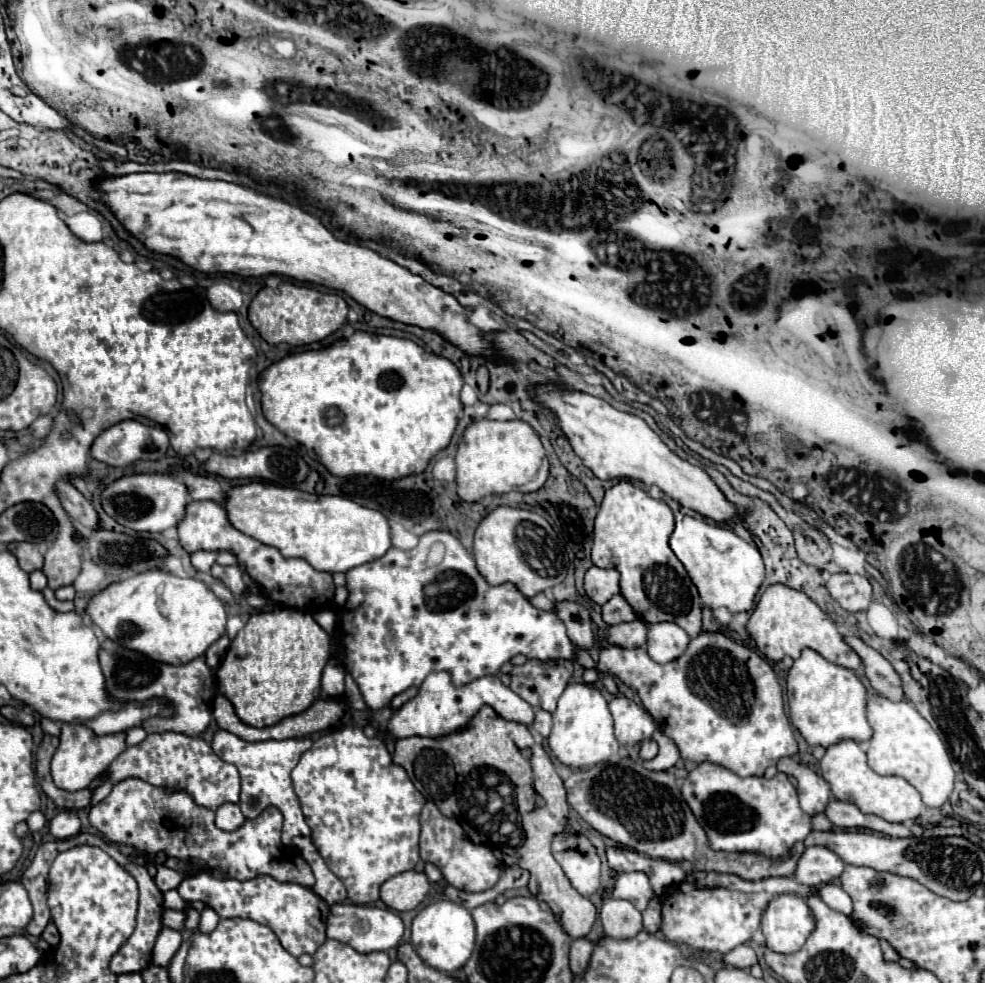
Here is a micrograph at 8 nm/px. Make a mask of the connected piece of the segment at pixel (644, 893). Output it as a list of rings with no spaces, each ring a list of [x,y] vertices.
[[[631,871],[631,873],[621,873],[615,879],[615,889],[613,897],[627,899],[631,901],[639,911],[645,911],[651,897],[653,897],[653,887],[649,883],[649,877],[641,871]]]

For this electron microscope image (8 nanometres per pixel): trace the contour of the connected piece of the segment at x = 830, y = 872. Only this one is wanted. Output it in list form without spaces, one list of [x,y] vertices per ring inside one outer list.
[[[807,847],[799,859],[795,879],[805,885],[825,885],[837,879],[845,863],[827,847]]]

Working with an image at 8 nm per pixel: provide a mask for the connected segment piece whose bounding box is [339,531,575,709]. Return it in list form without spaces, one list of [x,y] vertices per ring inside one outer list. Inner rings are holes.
[[[429,531],[425,533],[421,539],[419,539],[419,545],[411,551],[399,551],[395,547],[391,547],[381,559],[375,559],[371,563],[365,563],[361,567],[353,567],[353,571],[347,571],[345,573],[347,577],[347,591],[349,591],[349,597],[347,597],[347,603],[341,607],[341,617],[339,617],[339,635],[341,635],[341,643],[345,647],[345,669],[353,675],[365,703],[369,709],[383,709],[389,705],[389,701],[397,695],[397,693],[403,693],[405,689],[409,689],[411,685],[419,687],[425,677],[429,673],[433,673],[435,669],[443,669],[443,671],[449,671],[453,683],[457,683],[457,687],[465,685],[465,683],[471,683],[473,679],[479,679],[479,677],[485,677],[485,675],[497,675],[499,673],[499,667],[509,661],[513,655],[517,653],[523,653],[527,659],[539,659],[539,661],[549,661],[549,659],[569,659],[573,661],[575,659],[575,649],[573,649],[573,643],[569,641],[567,633],[565,633],[565,625],[555,617],[555,613],[551,611],[541,611],[541,609],[535,609],[511,583],[503,583],[503,585],[489,585],[481,573],[477,571],[475,567],[475,561],[473,557],[467,553],[467,549],[461,545],[461,541],[451,535],[449,531]],[[435,543],[443,543],[445,551],[443,551],[443,557],[439,559],[437,565],[433,565],[429,561],[429,553],[431,549],[435,547]]]

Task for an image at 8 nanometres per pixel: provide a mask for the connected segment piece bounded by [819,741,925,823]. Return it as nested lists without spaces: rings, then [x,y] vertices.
[[[841,741],[831,745],[823,759],[819,761],[819,769],[825,777],[825,781],[831,785],[831,793],[839,801],[847,801],[857,805],[863,813],[873,813],[885,821],[891,823],[903,823],[903,821],[915,821],[923,811],[921,795],[913,785],[909,785],[903,777],[893,775],[877,775],[867,764],[867,755],[855,741]]]

